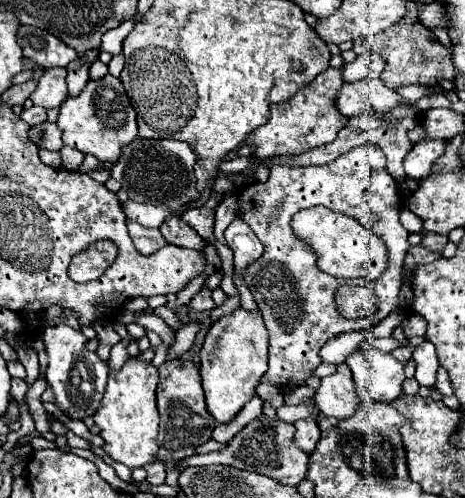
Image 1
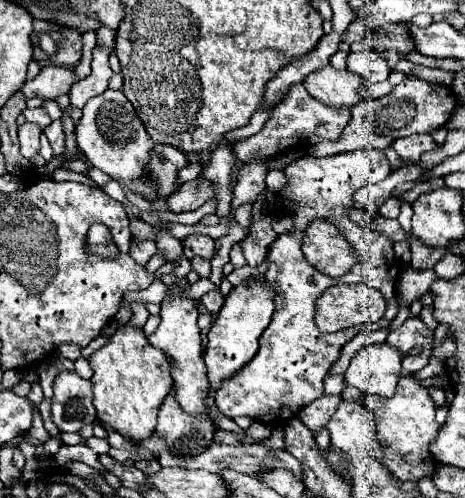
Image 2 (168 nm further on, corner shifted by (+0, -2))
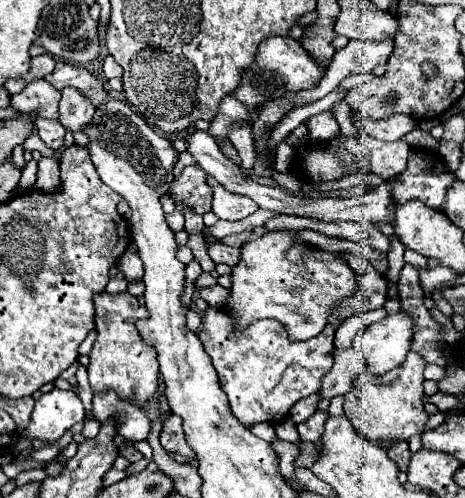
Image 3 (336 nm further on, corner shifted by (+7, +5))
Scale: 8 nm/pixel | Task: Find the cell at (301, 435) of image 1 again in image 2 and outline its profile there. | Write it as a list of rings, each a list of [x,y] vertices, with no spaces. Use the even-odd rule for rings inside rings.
[[[325,395],[317,399],[315,403],[303,407],[303,411],[297,417],[301,419],[301,423],[307,425],[307,429],[313,431],[313,435],[317,435],[319,429],[329,423],[339,401],[341,401],[341,395]]]

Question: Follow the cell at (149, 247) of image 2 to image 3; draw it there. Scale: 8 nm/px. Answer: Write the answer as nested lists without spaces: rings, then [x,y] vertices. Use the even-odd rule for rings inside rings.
[[[126,250],[124,256],[118,262],[118,270],[124,274],[126,280],[140,280],[144,276],[144,268],[142,268],[142,260],[140,256],[136,256],[132,250]]]

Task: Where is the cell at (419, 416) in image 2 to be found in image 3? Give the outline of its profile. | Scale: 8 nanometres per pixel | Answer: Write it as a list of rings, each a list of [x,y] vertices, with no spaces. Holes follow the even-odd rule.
[[[410,352],[402,366],[386,372],[384,376],[372,376],[372,372],[362,372],[356,376],[356,384],[344,394],[344,412],[352,426],[364,434],[372,444],[384,448],[384,442],[408,440],[414,434],[424,432],[428,414],[422,404],[422,382],[424,382],[426,362],[418,352]]]

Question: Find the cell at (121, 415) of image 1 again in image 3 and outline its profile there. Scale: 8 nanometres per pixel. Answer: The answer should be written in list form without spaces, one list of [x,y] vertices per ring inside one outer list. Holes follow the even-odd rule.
[[[106,290],[94,296],[94,308],[96,308],[96,342],[92,352],[88,354],[90,366],[88,366],[88,378],[94,392],[106,392],[114,390],[120,398],[130,400],[138,406],[144,406],[148,398],[152,398],[158,390],[158,364],[156,364],[156,352],[152,352],[152,346],[140,336],[136,328],[136,320],[148,318],[148,310],[140,306],[140,302],[128,294],[108,294]]]

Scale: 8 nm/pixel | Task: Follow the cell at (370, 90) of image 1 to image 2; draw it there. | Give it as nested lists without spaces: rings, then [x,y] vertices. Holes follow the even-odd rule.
[[[327,65],[321,71],[315,71],[315,73],[307,75],[305,81],[303,81],[303,85],[309,91],[309,95],[313,99],[317,99],[319,103],[329,105],[329,107],[349,107],[351,109],[351,107],[355,107],[357,103],[363,101],[361,91],[365,87],[365,79],[359,79],[359,75],[355,75],[351,71],[337,71],[331,65]]]

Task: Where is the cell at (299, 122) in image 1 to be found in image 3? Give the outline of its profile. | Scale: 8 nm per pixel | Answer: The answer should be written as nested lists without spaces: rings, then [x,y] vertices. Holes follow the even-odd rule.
[[[330,110],[308,120],[308,132],[314,140],[322,140],[322,142],[332,140],[338,134],[338,130],[340,130],[340,126]]]

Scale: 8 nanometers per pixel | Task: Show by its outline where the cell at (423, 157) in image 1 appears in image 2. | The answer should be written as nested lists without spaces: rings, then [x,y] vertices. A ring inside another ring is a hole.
[[[411,135],[411,137],[401,137],[393,143],[393,149],[397,151],[397,155],[401,159],[407,159],[411,163],[419,163],[419,159],[423,157],[423,153],[429,151],[437,151],[437,143],[433,141],[433,137],[427,135]]]

